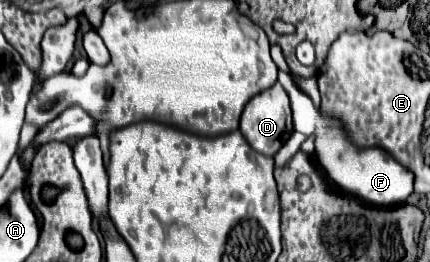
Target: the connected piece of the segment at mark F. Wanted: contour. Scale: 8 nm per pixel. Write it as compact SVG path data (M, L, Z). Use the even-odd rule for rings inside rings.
M279 72L279 82L287 90L291 98L291 110L293 110L293 126L297 132L303 132L307 136L315 136L315 156L325 172L325 176L345 194L351 194L359 198L365 204L379 206L379 208L391 208L403 204L409 194L413 192L413 174L397 164L397 160L387 154L381 148L355 148L349 140L345 140L343 132L337 126L329 126L329 120L321 116L321 112L313 106L313 100L293 82L293 78L287 72Z

